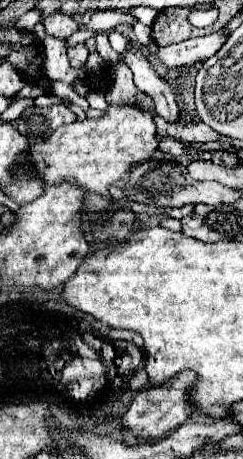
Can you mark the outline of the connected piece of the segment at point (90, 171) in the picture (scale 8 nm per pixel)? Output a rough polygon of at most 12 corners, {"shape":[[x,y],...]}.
{"shape":[[135,105],[29,145],[45,185],[107,187],[157,149]]}

